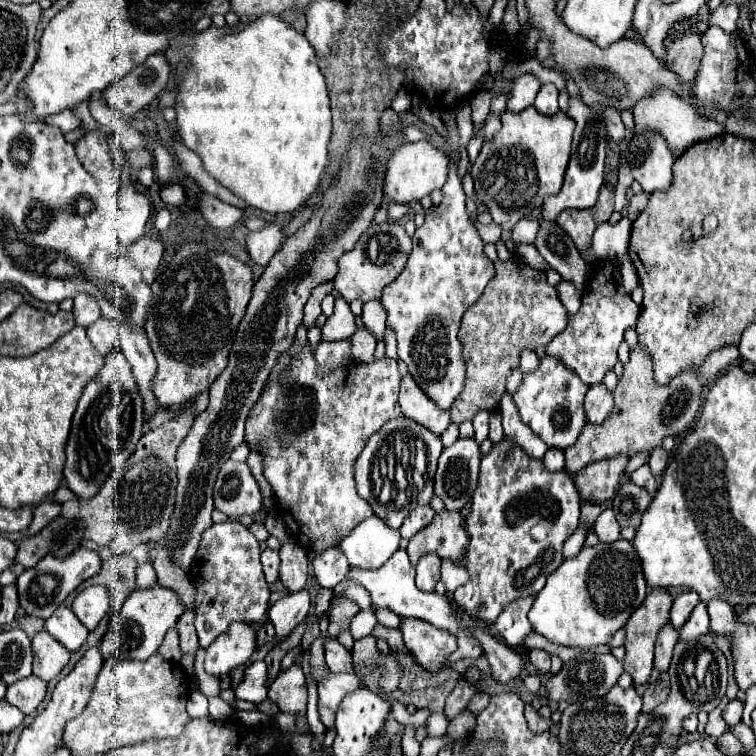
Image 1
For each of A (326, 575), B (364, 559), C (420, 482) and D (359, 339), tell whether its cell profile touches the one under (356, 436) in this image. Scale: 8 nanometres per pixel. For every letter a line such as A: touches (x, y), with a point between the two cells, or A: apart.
A: touches (324, 550)
B: touches (355, 527)
C: touches (356, 460)
D: touches (365, 362)

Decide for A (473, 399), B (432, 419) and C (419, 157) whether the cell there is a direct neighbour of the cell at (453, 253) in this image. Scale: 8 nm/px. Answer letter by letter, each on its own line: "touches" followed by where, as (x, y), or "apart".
A: touches (459, 339)
B: touches (426, 394)
C: touches (447, 173)

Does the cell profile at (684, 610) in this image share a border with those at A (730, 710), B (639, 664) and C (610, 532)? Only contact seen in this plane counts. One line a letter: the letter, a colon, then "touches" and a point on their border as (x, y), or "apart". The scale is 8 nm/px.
A: apart
B: touches (669, 610)
C: apart

